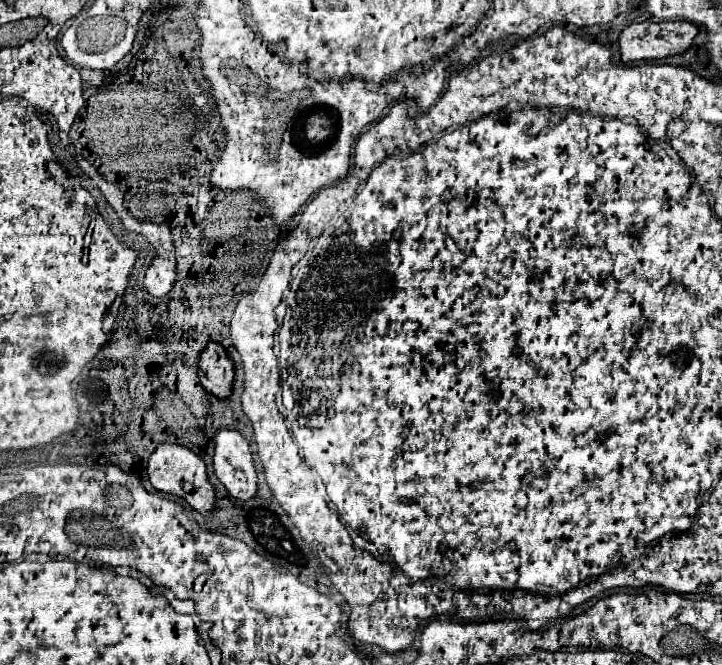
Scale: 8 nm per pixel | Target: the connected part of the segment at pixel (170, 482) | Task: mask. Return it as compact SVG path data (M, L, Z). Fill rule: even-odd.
M159 443L157 449L149 455L147 461L147 473L149 473L149 481L151 485L167 495L177 495L181 499L185 499L193 509L201 511L203 515L211 515L211 511L215 509L215 489L213 485L207 481L207 469L203 459L193 453L191 449L177 445L177 443Z

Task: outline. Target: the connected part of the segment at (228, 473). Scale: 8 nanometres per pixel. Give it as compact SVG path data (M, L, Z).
M229 427L213 435L213 469L231 497L247 501L255 497L257 473L247 439Z

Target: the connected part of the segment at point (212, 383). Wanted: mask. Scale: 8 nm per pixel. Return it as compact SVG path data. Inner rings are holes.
M207 343L199 355L201 385L215 397L229 397L233 383L233 361L227 357L223 345Z

